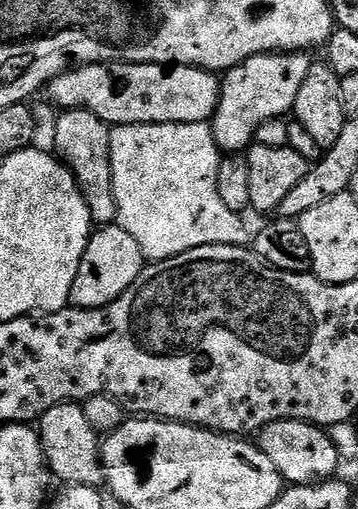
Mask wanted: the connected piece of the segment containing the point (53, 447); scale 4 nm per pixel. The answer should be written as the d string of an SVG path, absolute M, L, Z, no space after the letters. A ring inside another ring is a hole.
M62 402L56 408L48 408L40 419L42 447L46 453L46 462L50 473L62 484L71 486L101 487L104 482L102 473L102 452L100 435L88 424L81 405L76 402Z

